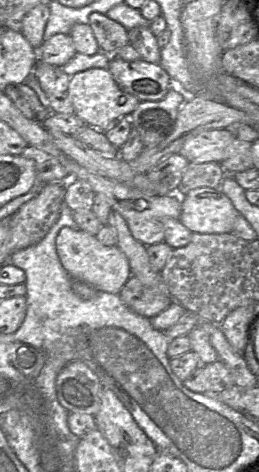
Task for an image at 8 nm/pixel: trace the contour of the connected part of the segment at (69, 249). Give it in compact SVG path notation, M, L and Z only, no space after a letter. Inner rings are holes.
M63 227L56 238L56 250L64 269L72 279L80 280L99 292L119 294L130 278L130 266L126 255L117 246L105 246L87 232Z

